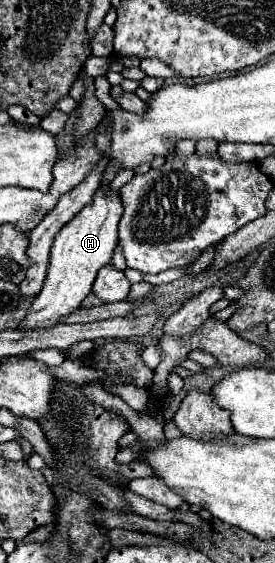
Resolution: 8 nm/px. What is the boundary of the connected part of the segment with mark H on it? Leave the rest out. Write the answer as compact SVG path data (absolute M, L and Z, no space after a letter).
M98 189L94 195L94 205L86 205L86 209L82 209L70 223L66 223L60 229L50 251L44 287L34 297L26 317L20 321L22 331L50 329L80 307L80 303L92 289L98 269L102 269L112 261L114 247L118 245L120 219L122 219L120 195L112 189L108 189L108 193L104 189Z

